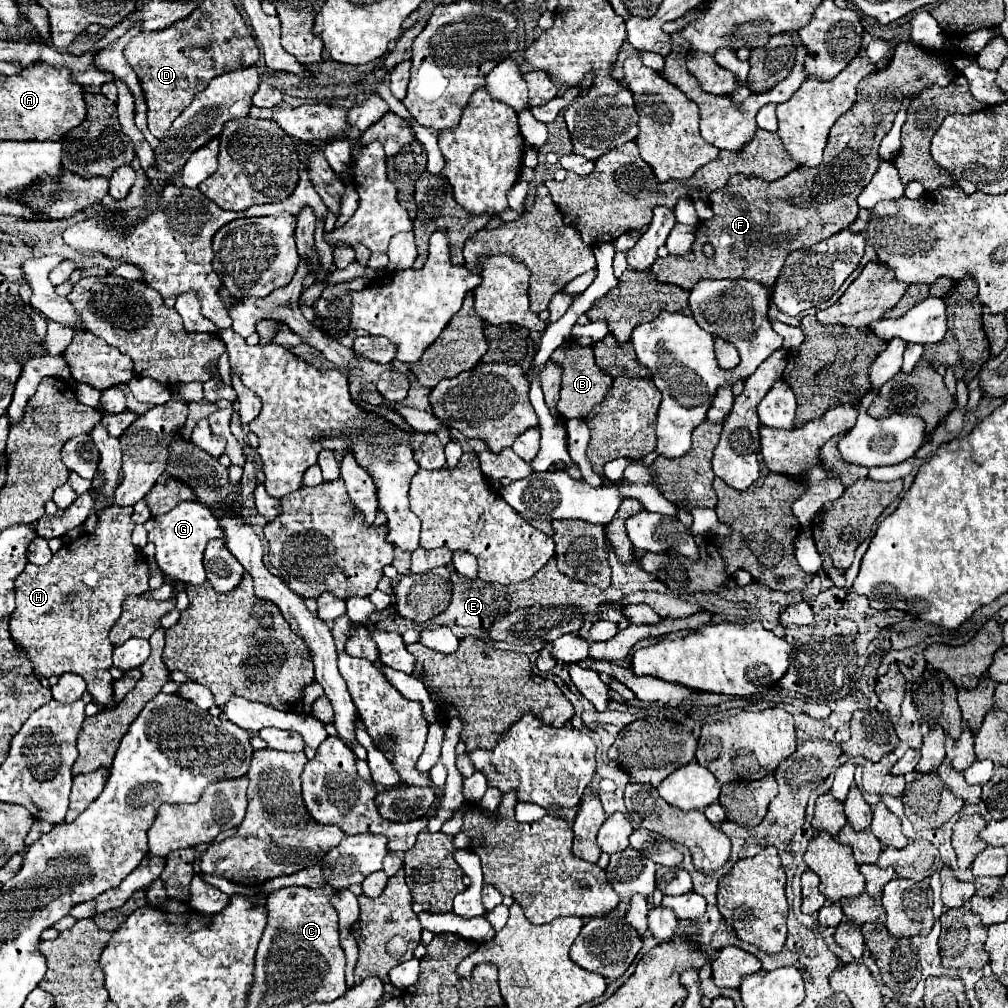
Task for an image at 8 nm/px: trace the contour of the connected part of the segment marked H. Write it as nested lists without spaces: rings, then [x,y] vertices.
[[[110,506],[98,514],[98,526],[94,532],[84,534],[72,542],[66,542],[52,560],[44,566],[28,564],[24,572],[16,578],[16,608],[10,616],[10,636],[18,650],[32,662],[32,672],[36,678],[60,676],[64,672],[80,674],[86,680],[88,692],[94,702],[102,708],[112,708],[112,650],[108,640],[110,628],[122,614],[122,602],[132,594],[142,594],[148,590],[148,566],[140,548],[130,540],[134,522],[130,520],[132,508]]]

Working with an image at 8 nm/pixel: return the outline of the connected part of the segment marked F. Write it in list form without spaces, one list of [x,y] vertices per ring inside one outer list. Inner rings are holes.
[[[900,42],[886,70],[880,74],[868,74],[860,80],[852,110],[844,112],[830,128],[820,166],[800,166],[774,182],[746,178],[742,174],[732,176],[724,188],[708,196],[714,216],[712,220],[698,224],[692,250],[686,256],[666,256],[652,264],[656,280],[692,290],[700,280],[748,278],[772,288],[788,252],[814,246],[816,242],[848,228],[856,220],[856,198],[880,164],[880,140],[890,132],[902,102],[906,98],[912,100],[920,90],[932,84],[948,86],[952,78],[960,76],[952,64],[960,54],[960,50],[932,52],[914,42]],[[706,242],[714,246],[712,258],[706,258],[702,252],[702,244]]]

